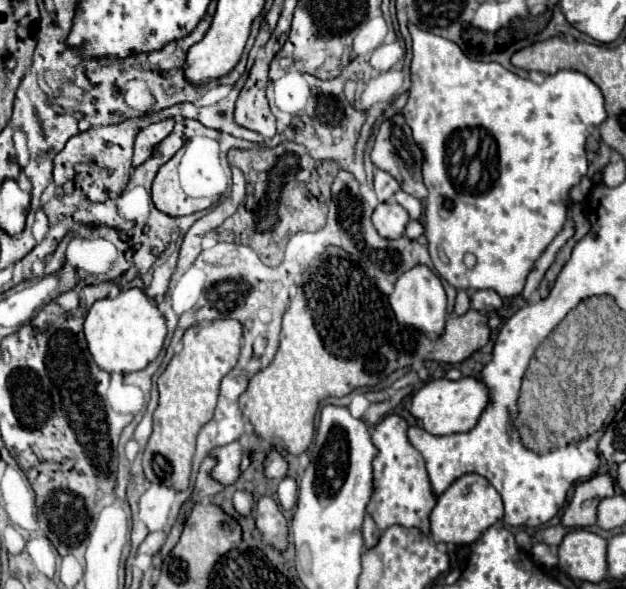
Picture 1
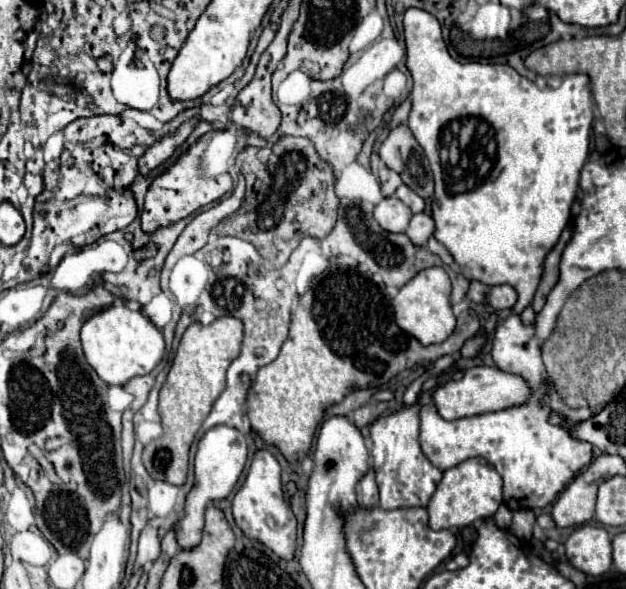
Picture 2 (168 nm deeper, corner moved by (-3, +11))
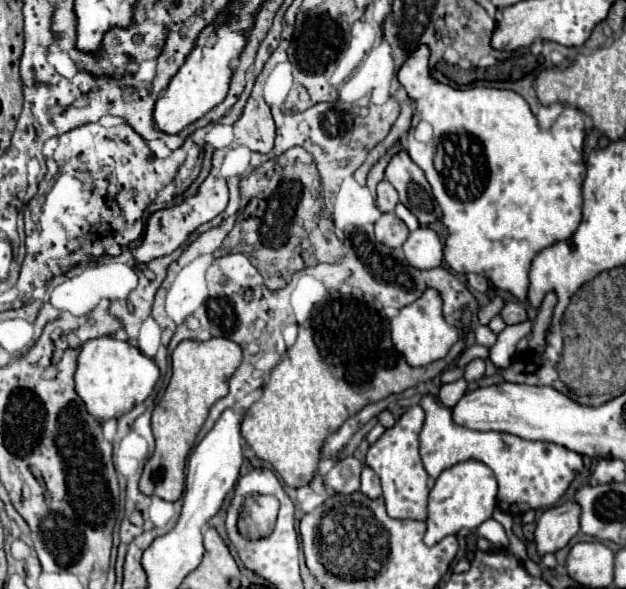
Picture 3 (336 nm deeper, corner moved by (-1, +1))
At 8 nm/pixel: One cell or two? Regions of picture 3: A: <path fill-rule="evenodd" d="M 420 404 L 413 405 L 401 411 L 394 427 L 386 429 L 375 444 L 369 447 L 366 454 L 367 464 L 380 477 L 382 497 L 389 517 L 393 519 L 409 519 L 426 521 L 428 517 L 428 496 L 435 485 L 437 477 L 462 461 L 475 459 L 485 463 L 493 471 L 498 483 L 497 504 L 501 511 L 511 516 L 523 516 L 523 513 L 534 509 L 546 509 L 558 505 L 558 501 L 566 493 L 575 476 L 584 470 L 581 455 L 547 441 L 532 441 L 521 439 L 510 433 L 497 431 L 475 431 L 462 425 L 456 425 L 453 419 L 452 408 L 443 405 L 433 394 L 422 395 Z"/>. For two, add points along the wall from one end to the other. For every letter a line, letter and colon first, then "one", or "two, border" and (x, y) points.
A: two, border (420, 404), (424, 420), (418, 435), (419, 456), (422, 467), (436, 479)

